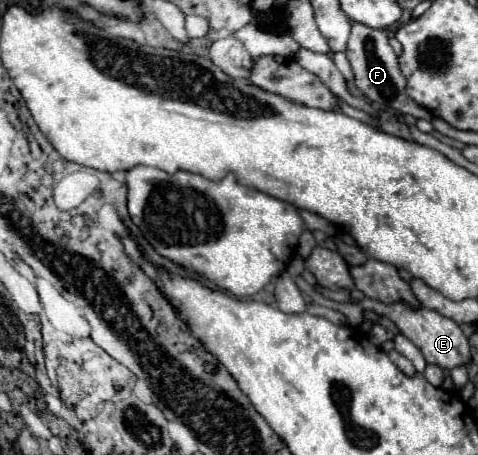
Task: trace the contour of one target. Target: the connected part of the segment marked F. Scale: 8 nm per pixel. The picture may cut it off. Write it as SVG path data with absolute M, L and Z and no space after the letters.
M352 23L352 33L350 33L350 39L348 39L348 47L346 47L346 57L352 65L352 71L354 71L354 83L356 87L374 103L380 103L380 105L386 105L386 107L392 107L400 113L410 113L414 115L416 119L426 119L426 121L432 121L432 113L420 105L416 105L404 91L406 87L406 81L404 81L404 75L400 73L398 69L398 57L396 53L392 51L390 43L388 43L388 35L382 31L382 29L370 29L366 25L360 25L360 23Z

